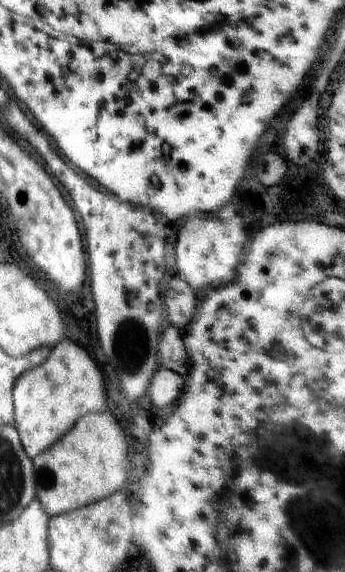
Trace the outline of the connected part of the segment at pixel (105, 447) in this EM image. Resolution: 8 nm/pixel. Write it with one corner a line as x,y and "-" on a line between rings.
91,412
77,419
77,423
73,424
73,429
70,429
57,443
33,459
36,498
43,511
52,518
56,515
71,513
80,507
87,507
87,505
107,497
111,491
120,492
121,486
128,476
127,453
129,453
129,449
127,447
129,447
127,435
111,413

